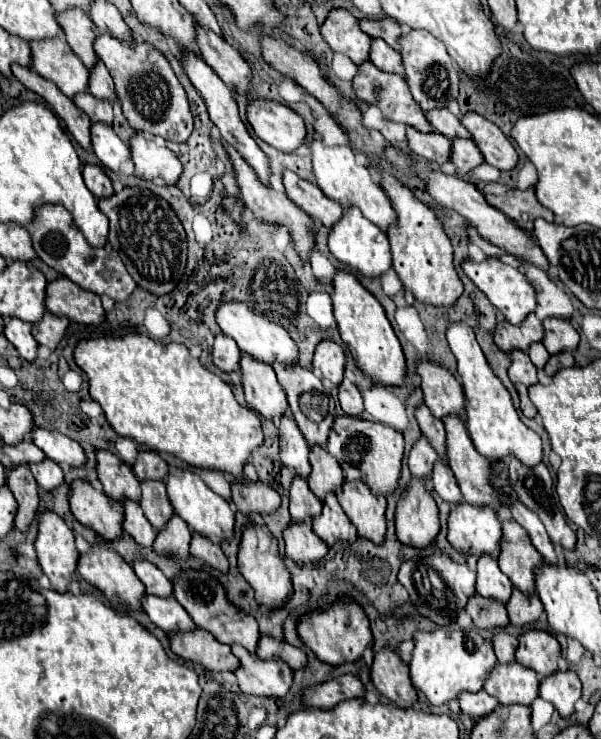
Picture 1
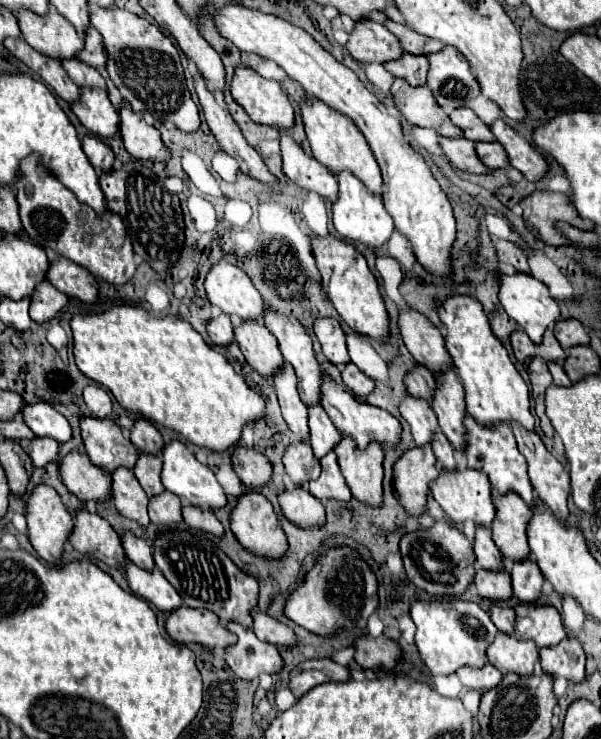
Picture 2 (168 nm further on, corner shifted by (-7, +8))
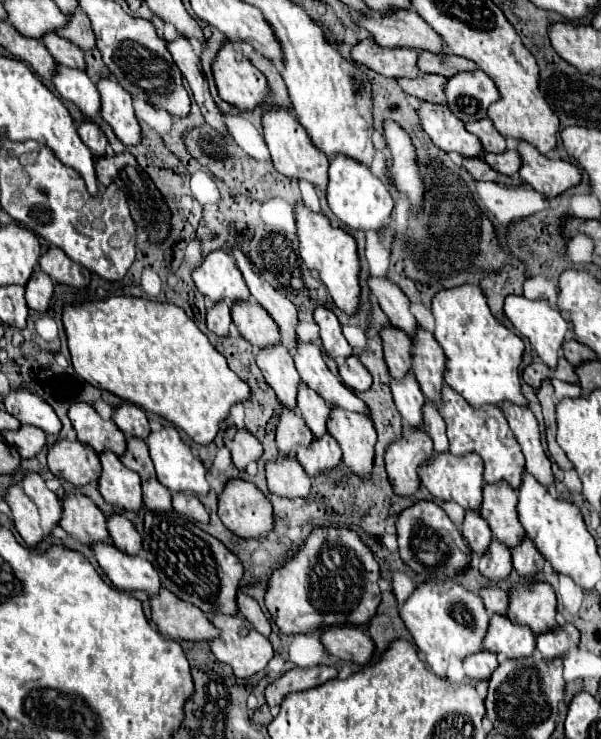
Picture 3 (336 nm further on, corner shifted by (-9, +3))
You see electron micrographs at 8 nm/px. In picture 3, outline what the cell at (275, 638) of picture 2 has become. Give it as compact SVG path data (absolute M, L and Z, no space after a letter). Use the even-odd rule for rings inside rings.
M238 591L236 595L236 603L238 603L238 611L254 625L254 629L258 629L264 637L270 635L270 623L264 617L260 605L256 603L256 599L252 599L250 595L246 595L244 591Z

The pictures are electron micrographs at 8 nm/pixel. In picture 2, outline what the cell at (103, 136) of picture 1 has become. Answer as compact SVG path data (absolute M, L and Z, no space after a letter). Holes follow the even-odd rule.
M90 88L82 90L80 102L72 104L72 112L88 128L88 132L98 138L114 138L120 130L120 116L106 92Z

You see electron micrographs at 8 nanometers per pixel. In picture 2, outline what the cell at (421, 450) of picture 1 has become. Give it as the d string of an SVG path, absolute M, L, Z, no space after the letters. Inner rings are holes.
M408 396L400 404L400 412L412 428L412 436L414 436L416 446L426 446L434 440L436 430L438 430L438 420L436 420L436 414L432 412L428 402Z

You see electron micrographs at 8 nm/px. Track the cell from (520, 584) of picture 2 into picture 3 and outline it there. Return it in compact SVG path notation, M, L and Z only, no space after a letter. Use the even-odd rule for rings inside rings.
M526 537L522 541L522 545L516 545L510 549L512 551L512 563L514 569L522 575L522 577L532 577L536 571L542 569L544 565L544 557L540 555L540 551L536 549L536 545Z

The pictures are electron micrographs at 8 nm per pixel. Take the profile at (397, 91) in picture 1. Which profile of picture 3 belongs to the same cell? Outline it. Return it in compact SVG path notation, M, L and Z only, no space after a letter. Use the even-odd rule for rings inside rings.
M422 103L418 115L424 131L430 135L436 147L444 149L446 153L460 153L462 157L484 157L480 139L468 133L464 129L464 123L446 105Z

